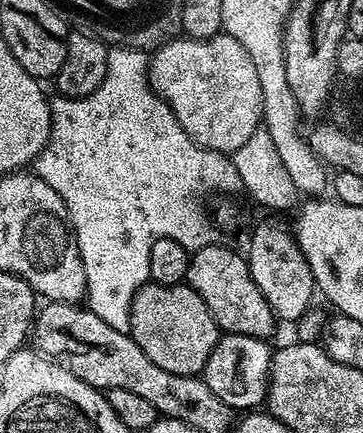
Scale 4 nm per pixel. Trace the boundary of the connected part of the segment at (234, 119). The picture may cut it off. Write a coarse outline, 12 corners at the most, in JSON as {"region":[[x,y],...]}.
{"region":[[176,38],[147,78],[185,134],[230,154],[261,127],[237,38]]}

